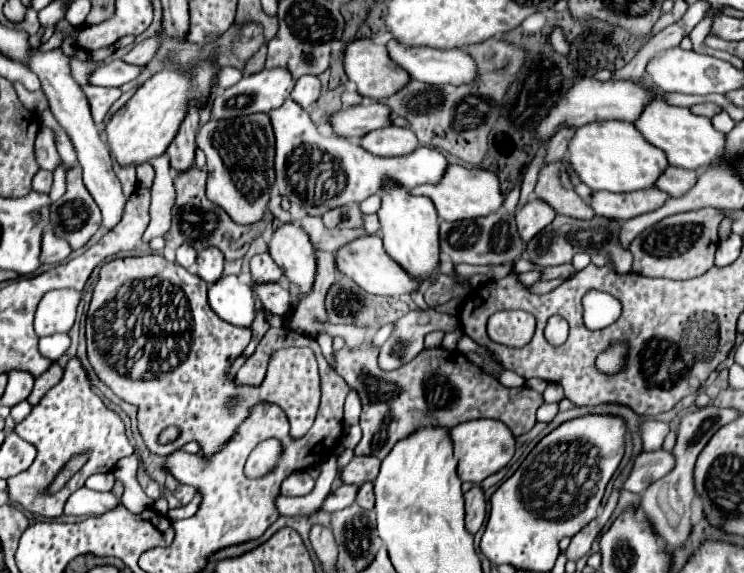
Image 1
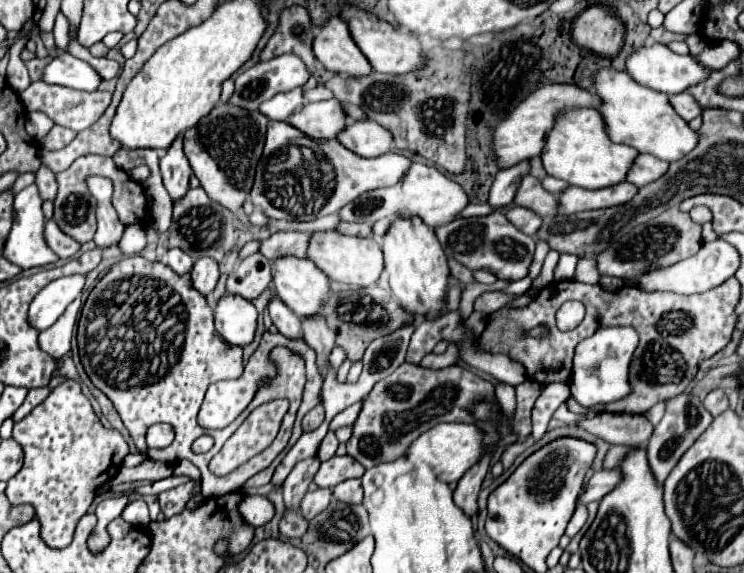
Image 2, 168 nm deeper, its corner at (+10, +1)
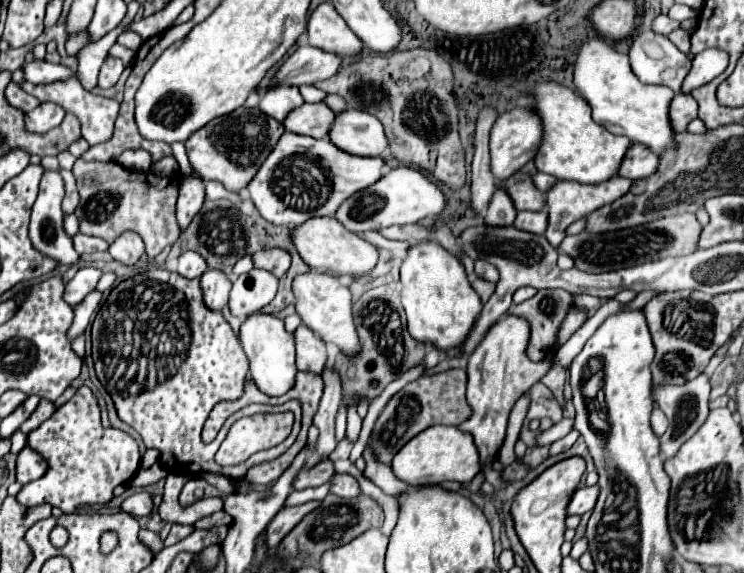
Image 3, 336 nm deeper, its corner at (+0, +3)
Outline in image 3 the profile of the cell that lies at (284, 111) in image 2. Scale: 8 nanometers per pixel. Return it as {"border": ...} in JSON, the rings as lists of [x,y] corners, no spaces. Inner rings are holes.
{"border":[[[274,87],[260,99],[260,109],[274,117],[276,121],[284,121],[290,111],[304,103],[298,87]]]}

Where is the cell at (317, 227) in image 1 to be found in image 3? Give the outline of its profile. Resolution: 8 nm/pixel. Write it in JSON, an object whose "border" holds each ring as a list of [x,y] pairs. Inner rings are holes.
{"border":[[[260,249],[258,253],[252,255],[252,259],[254,259],[254,267],[266,269],[276,277],[282,277],[292,263],[292,257],[290,253],[286,253],[286,249]]]}

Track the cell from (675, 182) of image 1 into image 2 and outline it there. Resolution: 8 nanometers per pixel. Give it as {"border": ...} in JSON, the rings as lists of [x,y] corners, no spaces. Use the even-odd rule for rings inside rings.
{"border":[[[640,153],[634,159],[626,181],[634,183],[636,187],[642,187],[642,185],[652,183],[652,179],[658,179],[658,175],[664,175],[666,169],[668,169],[668,163],[664,163],[662,159],[656,159],[648,153]]]}

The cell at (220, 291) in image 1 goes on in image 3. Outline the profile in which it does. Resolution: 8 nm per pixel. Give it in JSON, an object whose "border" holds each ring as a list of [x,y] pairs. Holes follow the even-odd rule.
{"border":[[[262,311],[254,313],[240,325],[240,343],[250,361],[250,375],[258,385],[258,389],[262,389],[270,397],[280,397],[294,385],[294,375],[296,375],[294,335],[284,329],[282,319],[266,315]]]}

